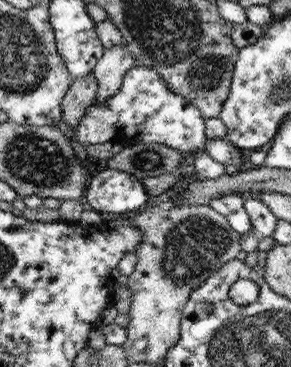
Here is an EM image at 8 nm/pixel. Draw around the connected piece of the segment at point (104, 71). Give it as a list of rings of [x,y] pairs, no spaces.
[[[123,42],[106,48],[105,55],[93,71],[98,79],[98,97],[95,104],[106,104],[120,90],[123,76],[135,65],[129,50]]]

